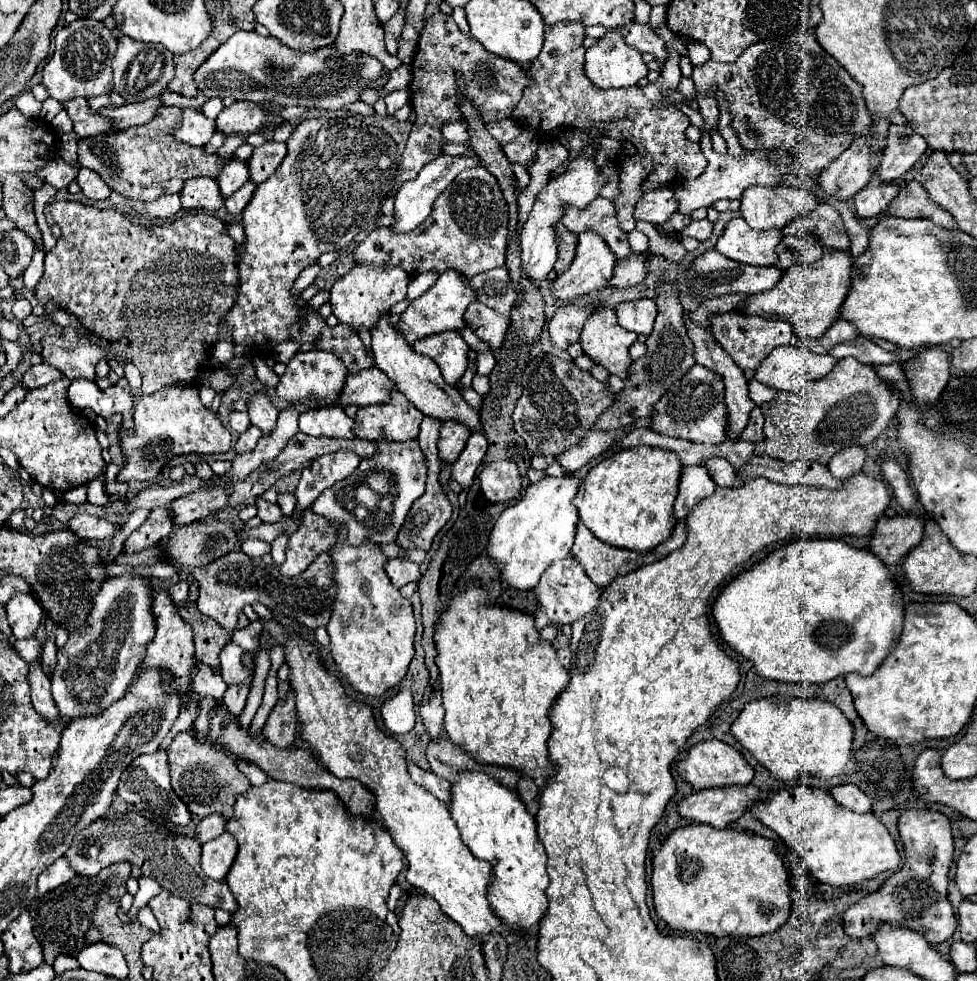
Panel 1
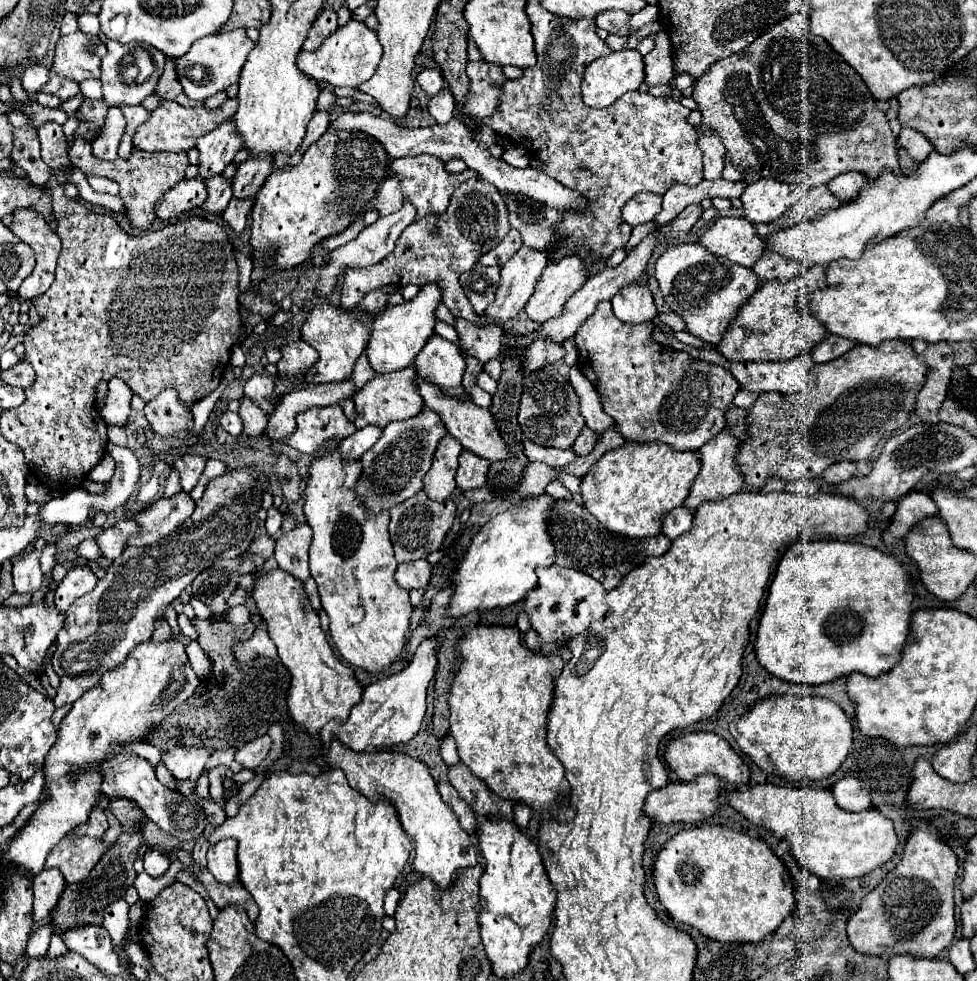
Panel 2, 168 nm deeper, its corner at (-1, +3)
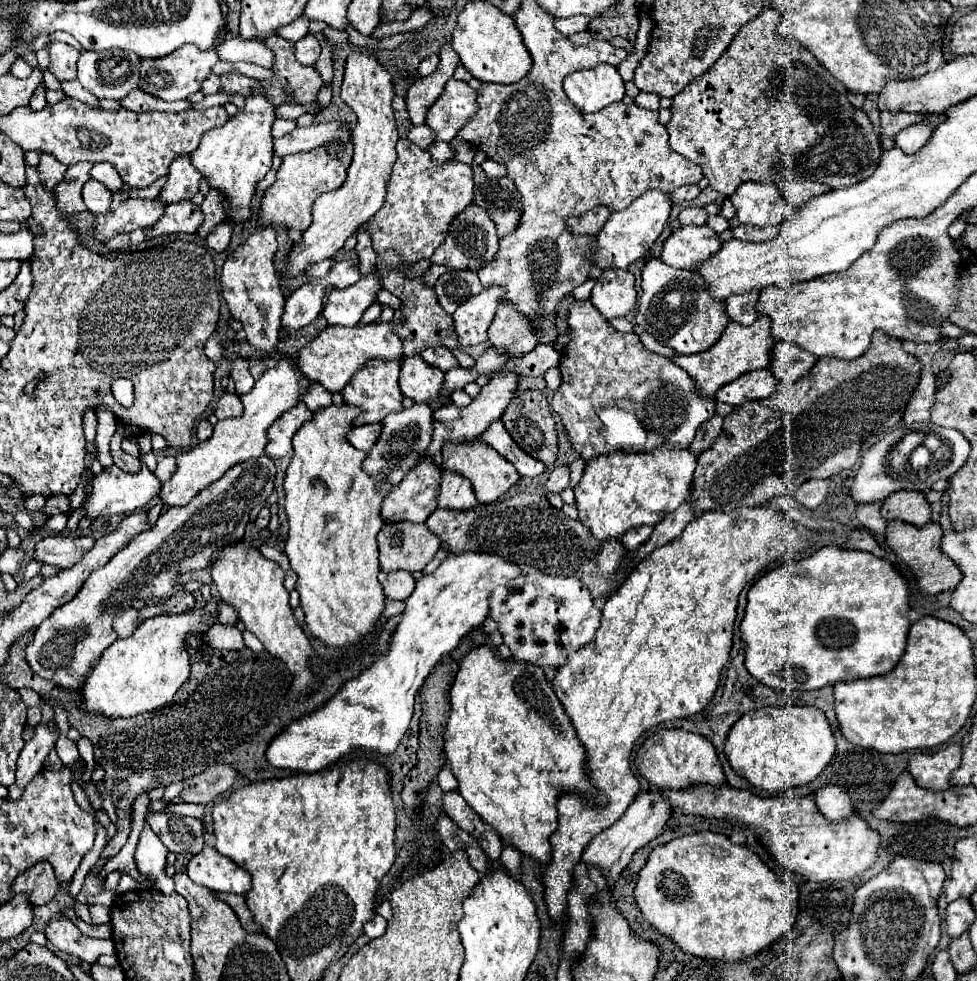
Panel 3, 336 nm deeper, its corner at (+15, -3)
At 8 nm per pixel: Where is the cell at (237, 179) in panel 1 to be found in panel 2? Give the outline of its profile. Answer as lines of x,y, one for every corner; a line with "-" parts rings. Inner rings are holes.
224,176
208,178
206,190
208,190
208,196
206,196
206,200
202,202
200,208
210,212
210,214
222,214
228,208
228,202
232,200
230,180
226,180

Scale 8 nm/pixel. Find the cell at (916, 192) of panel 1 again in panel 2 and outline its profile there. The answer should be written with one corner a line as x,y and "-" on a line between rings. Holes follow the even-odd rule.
800,12
790,14
782,22
770,26
746,50
742,50
738,54
732,54
732,56
728,56
728,58
724,58
720,62
712,64
712,68
702,78
696,80
692,98
698,104
698,110
702,114
702,122
696,126
696,132
700,134
704,130
714,130
718,134
718,138
720,138
720,142
726,148
724,162
732,164
732,166
738,166
740,172
752,170
752,172
762,174
764,178
774,178
774,180
786,182
786,184
800,182
800,184
806,184
806,186
818,186
818,184
826,184
828,180
832,180
834,176
844,174
844,172
860,172
864,176
876,178
882,168
898,170
898,146
896,146
896,138
894,138
894,134
892,134
892,130
888,126
886,114
876,108
876,102
874,102
870,90
866,88
866,84
862,82
862,78
830,48
830,44
824,38
814,36
810,32
810,20
808,20
806,14
800,14

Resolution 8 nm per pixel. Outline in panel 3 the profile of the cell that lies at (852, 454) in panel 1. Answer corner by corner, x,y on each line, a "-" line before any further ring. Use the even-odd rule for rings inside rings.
808,480
808,482
804,482
802,486
798,486
792,496
794,496
802,506
814,510
818,504
824,502
826,492
828,492
828,480

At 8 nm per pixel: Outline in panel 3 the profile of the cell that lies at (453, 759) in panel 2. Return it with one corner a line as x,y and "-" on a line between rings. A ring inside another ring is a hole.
444,764
444,768
438,772
438,784
442,790
456,790
458,788
458,780
454,778
448,764

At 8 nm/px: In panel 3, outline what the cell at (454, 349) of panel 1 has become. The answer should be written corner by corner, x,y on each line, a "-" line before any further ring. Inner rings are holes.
420,354
416,356
404,356
400,360
400,388
402,394
412,398
414,402
426,402
432,404
438,400
438,392
444,382
444,372
438,368
432,368
430,364
424,364
420,360

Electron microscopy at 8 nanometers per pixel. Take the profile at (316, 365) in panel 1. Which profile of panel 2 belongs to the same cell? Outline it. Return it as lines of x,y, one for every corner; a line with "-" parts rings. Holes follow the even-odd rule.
304,340
298,342
286,342
280,346
282,358
276,364
278,374
296,374
300,370
308,370
312,362
316,362
316,350
308,346

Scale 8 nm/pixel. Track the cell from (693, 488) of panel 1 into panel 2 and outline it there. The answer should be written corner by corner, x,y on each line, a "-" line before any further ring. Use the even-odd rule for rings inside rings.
680,506
680,508
672,510
672,512
664,518
660,532
662,532
666,538
674,540
674,538
678,538
680,534
684,534
684,532
692,526
692,518
694,518
692,510
684,510
684,508

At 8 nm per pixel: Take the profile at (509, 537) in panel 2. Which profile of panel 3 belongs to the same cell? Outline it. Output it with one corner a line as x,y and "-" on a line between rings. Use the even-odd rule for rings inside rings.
466,550
462,554
448,554
432,574
424,574
416,582
416,590
406,600
406,610
404,610
402,622
398,624
398,628
392,636
390,650
384,656
380,656
370,668
366,668
358,678
348,680
342,686
342,690
332,700
328,700
320,710
292,722
280,736
276,736
266,750
268,762
276,768
292,768
298,772
318,772
318,770
328,768
334,762
346,758
348,754
352,754
356,750
366,750
376,756
392,754
400,746
400,740
404,738
408,724
412,720
414,696
416,696
418,688
422,686
422,682
426,680
426,676
430,674
430,670
434,668
434,664
444,654
452,652
464,634
468,634
474,626
478,626
486,620
490,594
498,586
506,584
508,580
512,580
520,574
522,574
520,566
504,560
502,556
494,556
488,552

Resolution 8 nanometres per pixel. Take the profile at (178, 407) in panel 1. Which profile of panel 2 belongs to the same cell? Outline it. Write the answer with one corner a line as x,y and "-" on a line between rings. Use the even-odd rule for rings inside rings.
164,390
156,396
156,400
148,402
146,418
154,432
158,432
162,438
172,438
176,432
184,432
192,428
192,412
186,406
180,406
176,398
176,390

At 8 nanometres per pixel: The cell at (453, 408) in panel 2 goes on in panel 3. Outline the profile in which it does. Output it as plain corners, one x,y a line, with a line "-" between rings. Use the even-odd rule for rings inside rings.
480,438
466,440
466,442
444,442
444,446
442,446
442,468
466,476
472,482
472,488
476,492
478,502
482,502
482,504
490,504
490,502
498,500
520,478
516,468
506,458
502,458
492,446
482,444

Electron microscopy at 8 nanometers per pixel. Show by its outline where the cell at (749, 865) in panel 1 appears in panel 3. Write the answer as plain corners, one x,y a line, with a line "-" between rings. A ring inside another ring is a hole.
696,832
654,848
638,874
634,888
636,904
644,918
660,932
670,936
678,948
698,958
722,962
744,960
754,952
784,936
798,916
798,890
794,884
778,880
770,868
746,846
732,844
724,834

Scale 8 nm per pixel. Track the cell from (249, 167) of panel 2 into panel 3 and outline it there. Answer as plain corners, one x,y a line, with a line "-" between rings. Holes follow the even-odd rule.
208,192
200,208
202,208
202,212
204,212
204,224
198,228
198,234
200,234
202,238
206,238
208,232
210,232
216,224
224,222
224,198
220,196
220,192

